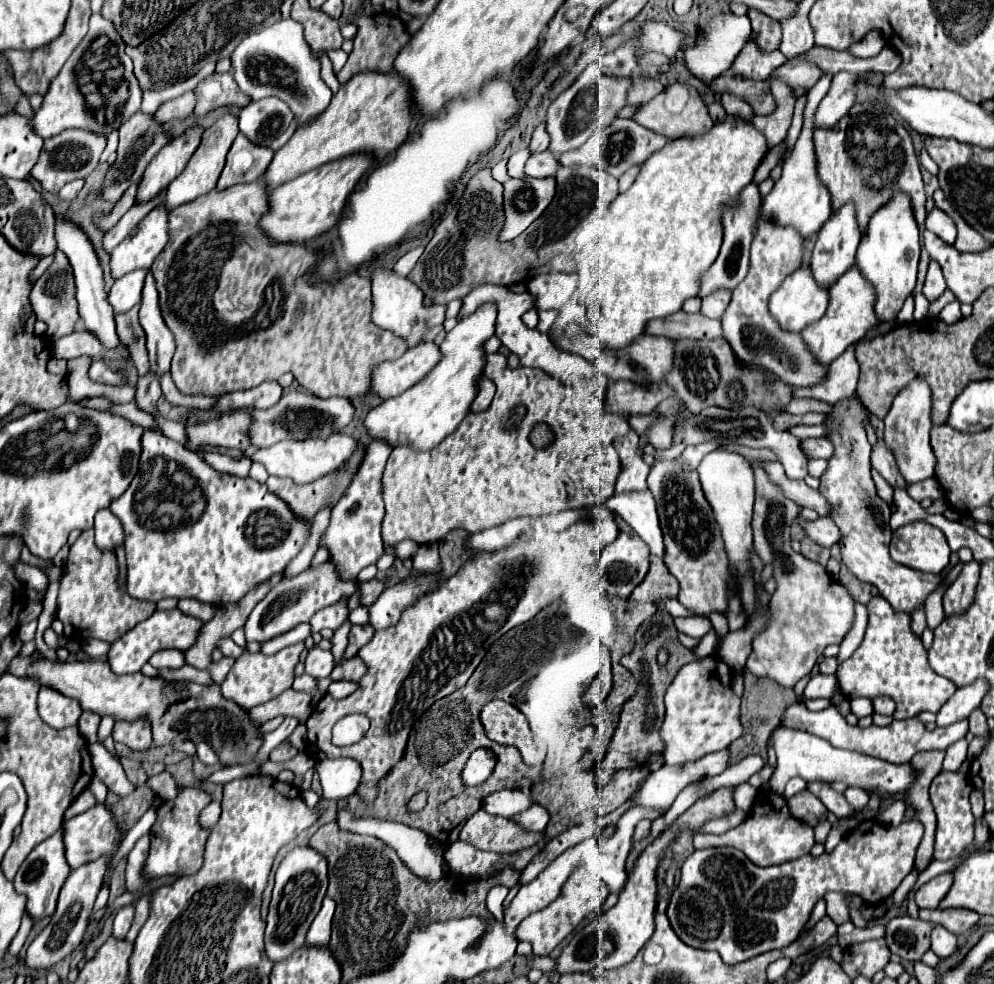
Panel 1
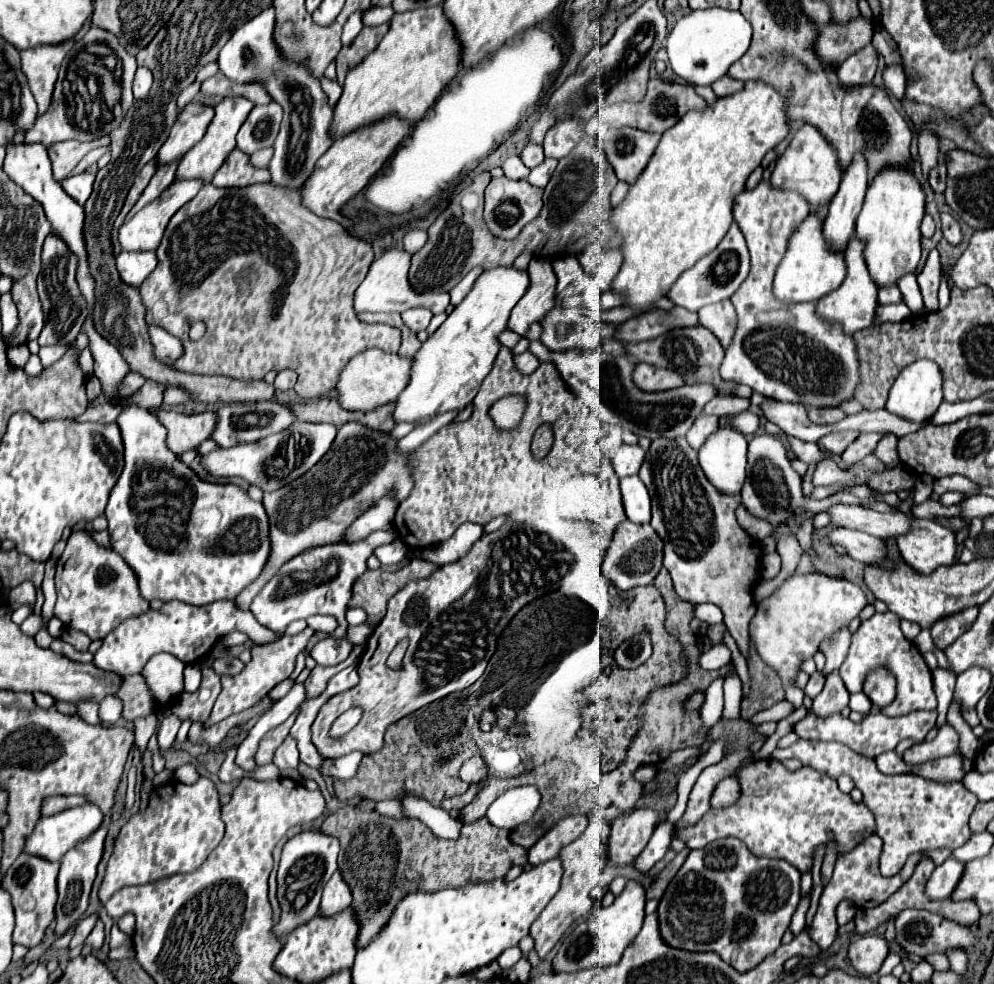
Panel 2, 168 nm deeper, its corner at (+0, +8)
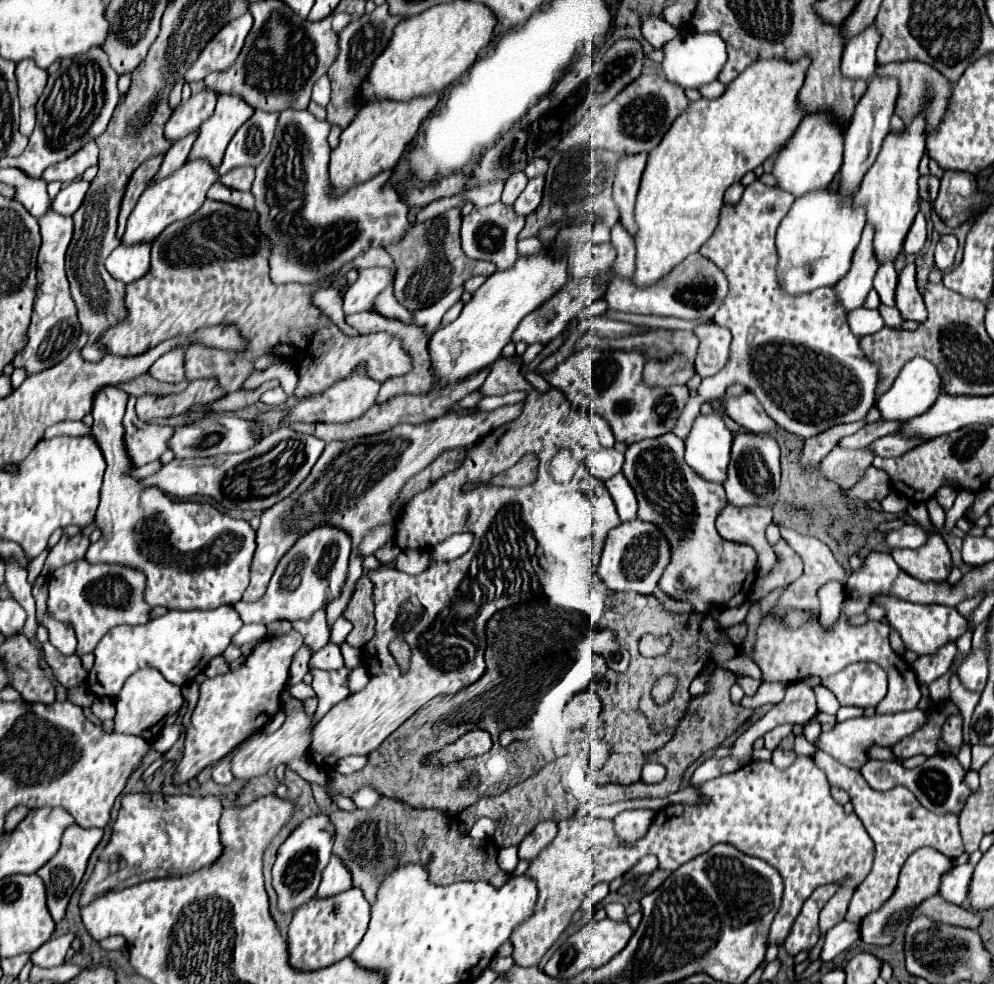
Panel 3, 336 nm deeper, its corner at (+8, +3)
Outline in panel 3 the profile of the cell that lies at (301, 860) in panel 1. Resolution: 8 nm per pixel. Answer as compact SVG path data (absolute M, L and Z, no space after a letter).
M319 813L301 821L293 829L293 833L285 839L285 843L279 847L277 861L273 865L273 887L279 895L281 911L295 911L297 905L303 905L305 901L309 901L309 897L315 897L321 873L331 857L333 839L335 839L335 827L331 819Z

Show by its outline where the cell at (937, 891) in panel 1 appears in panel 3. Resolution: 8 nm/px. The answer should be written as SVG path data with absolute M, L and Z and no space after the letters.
M971 863L957 865L953 871L945 873L939 893L947 901L951 901L955 905L963 905L963 901L967 901L967 895L969 895L969 883L971 883L973 871L975 871L975 867Z

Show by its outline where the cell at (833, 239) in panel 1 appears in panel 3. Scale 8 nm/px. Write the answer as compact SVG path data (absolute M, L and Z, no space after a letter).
M873 77L865 95L861 97L861 101L855 107L855 113L849 121L847 133L845 133L845 159L843 159L843 167L841 167L841 183L839 189L843 195L853 195L855 189L859 189L859 183L863 179L863 175L867 173L867 169L875 163L883 139L889 133L889 121L891 115L895 113L895 101L899 95L899 83L893 77Z

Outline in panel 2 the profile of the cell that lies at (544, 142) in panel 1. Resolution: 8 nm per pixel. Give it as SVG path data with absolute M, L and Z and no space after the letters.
M529 142L519 156L521 156L521 160L525 162L527 168L535 168L537 164L541 164L541 162L545 160L543 146L541 146L541 144L533 144L533 142Z

